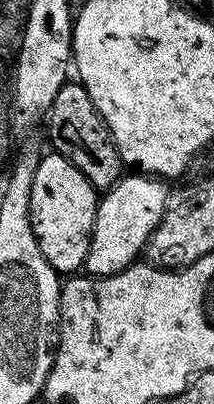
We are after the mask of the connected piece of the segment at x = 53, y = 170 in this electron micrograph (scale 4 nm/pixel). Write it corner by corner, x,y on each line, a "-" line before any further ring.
54,151
48,154
48,157
47,154
40,156
39,166
33,175
31,226
37,243
41,247
41,255
45,255
45,259
54,267
55,272
60,275
75,275
83,269
85,259
89,255
91,232
95,226
97,191
89,183
89,179
85,179
85,175
81,175
81,171
77,171
77,167
69,163
69,159
65,159
60,153

